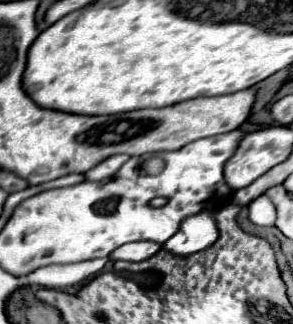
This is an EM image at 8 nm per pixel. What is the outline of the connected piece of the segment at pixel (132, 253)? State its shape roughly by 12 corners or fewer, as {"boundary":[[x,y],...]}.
{"boundary":[[155,242],[123,244],[109,254],[113,262],[141,262],[157,254]]}

